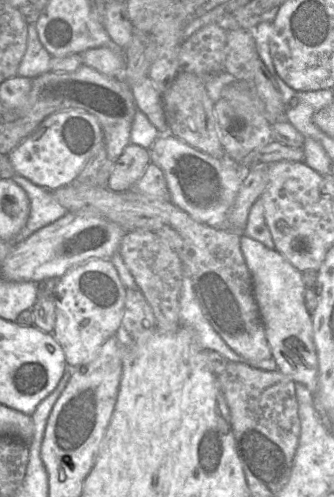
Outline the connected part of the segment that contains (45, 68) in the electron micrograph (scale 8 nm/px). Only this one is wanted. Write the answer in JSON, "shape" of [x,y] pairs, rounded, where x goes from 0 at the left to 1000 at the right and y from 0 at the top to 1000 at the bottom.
{"shape":[[[84,46],[81,97],[57,129],[57,153],[102,157],[150,143],[153,109],[123,87],[105,46]]]}

